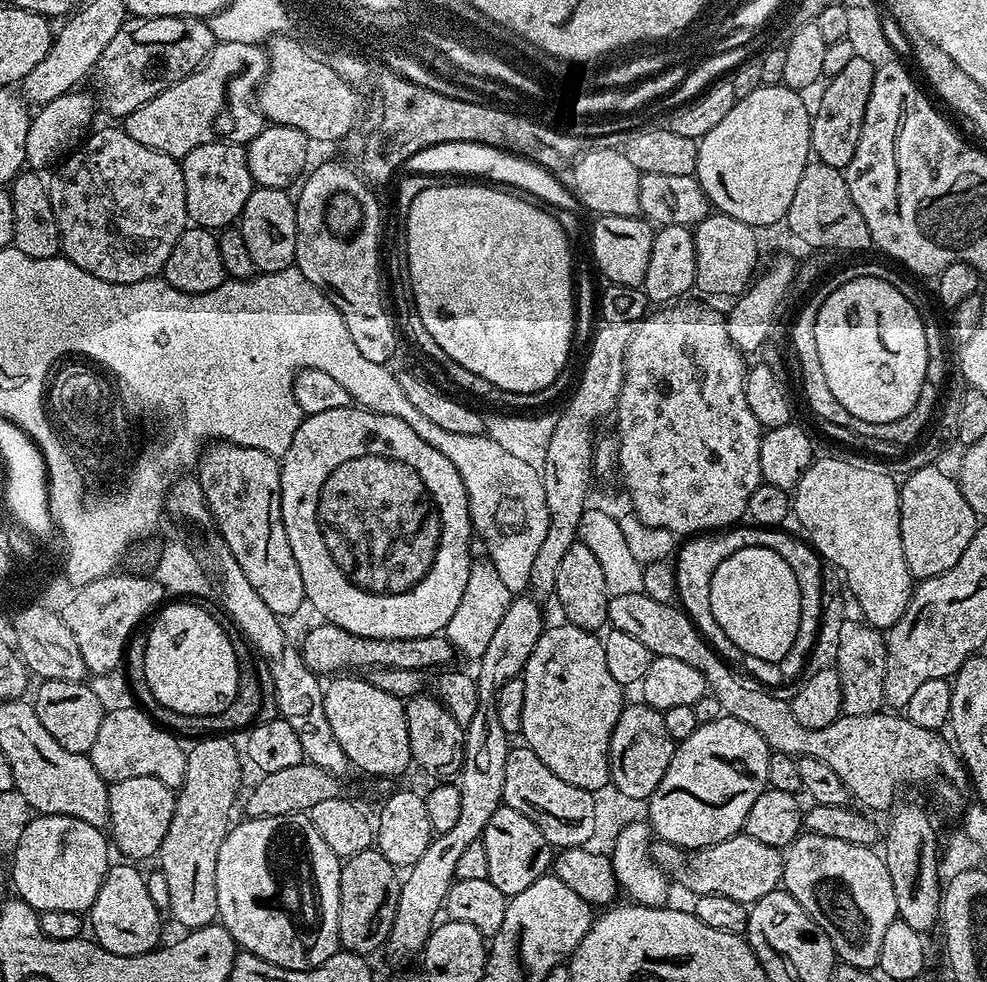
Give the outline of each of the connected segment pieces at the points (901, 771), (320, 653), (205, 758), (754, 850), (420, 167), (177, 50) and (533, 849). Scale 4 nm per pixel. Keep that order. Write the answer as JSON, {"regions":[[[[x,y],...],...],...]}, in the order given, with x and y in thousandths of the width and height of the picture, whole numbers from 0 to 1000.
{"regions":[[[[652,602],[646,605],[626,605],[616,612],[616,635],[619,642],[630,642],[650,654],[662,669],[687,670],[703,678],[716,697],[716,704],[732,715],[734,728],[756,735],[768,743],[782,766],[800,768],[807,772],[820,770],[837,776],[858,800],[862,814],[879,823],[903,824],[909,818],[908,810],[919,798],[941,798],[948,811],[960,823],[976,824],[979,819],[977,805],[983,802],[981,784],[977,781],[968,761],[952,751],[949,743],[926,739],[919,729],[904,723],[886,727],[856,729],[852,727],[841,739],[833,743],[815,741],[804,731],[801,716],[786,711],[781,703],[765,688],[741,677],[716,652],[698,629],[697,624],[684,614],[663,613]]],[[[324,633],[321,640],[314,641],[313,644],[309,646],[308,656],[305,655],[303,661],[304,669],[310,674],[310,678],[314,678],[314,682],[321,686],[329,686],[328,684],[336,684],[332,686],[344,686],[350,682],[361,682],[357,680],[370,680],[370,682],[379,680],[419,680],[422,682],[431,682],[430,680],[438,680],[437,682],[446,682],[451,678],[457,677],[459,673],[461,673],[458,671],[463,671],[464,668],[462,661],[459,660],[453,647],[450,646],[425,648],[424,650],[415,650],[414,652],[371,650],[363,646],[355,646],[355,642],[347,642],[342,637],[338,637],[331,633]]],[[[230,748],[225,749],[208,749],[200,753],[196,762],[189,763],[190,779],[188,780],[188,788],[186,796],[182,799],[178,807],[178,820],[176,821],[176,833],[172,833],[172,845],[168,845],[168,853],[164,853],[164,862],[160,869],[160,877],[162,876],[162,888],[166,891],[166,900],[170,903],[170,925],[174,928],[174,933],[180,940],[186,944],[186,947],[196,945],[208,945],[211,941],[220,940],[223,928],[221,927],[221,902],[219,901],[219,887],[221,886],[221,866],[225,866],[225,857],[229,853],[233,842],[233,836],[236,834],[235,822],[239,819],[239,805],[243,802],[243,774],[245,778],[245,770],[239,767],[239,762],[234,758]]],[[[756,850],[741,851],[736,857],[727,857],[714,864],[688,864],[679,857],[666,854],[660,860],[659,871],[664,880],[674,888],[678,897],[695,907],[701,908],[702,913],[715,910],[732,910],[732,914],[744,914],[744,919],[763,922],[766,918],[776,914],[776,910],[787,907],[794,895],[794,874],[791,865],[776,862],[776,857],[768,857],[768,853]]],[[[490,143],[484,146],[476,144],[442,146],[417,158],[412,163],[410,172],[420,178],[463,179],[462,177],[470,177],[472,179],[469,180],[472,181],[491,181],[497,186],[527,195],[552,209],[557,208],[555,210],[560,213],[582,214],[587,213],[588,210],[583,197],[572,186],[570,188],[558,172],[551,171],[530,159],[524,159],[523,156],[498,150]]],[[[131,15],[108,44],[99,64],[95,98],[100,113],[102,110],[119,120],[131,118],[164,96],[164,92],[176,88],[176,84],[184,84],[184,79],[198,73],[211,60],[220,44],[212,23],[201,16],[144,18]]],[[[508,821],[496,829],[496,837],[492,837],[492,845],[488,852],[492,862],[494,879],[494,895],[509,906],[513,913],[529,910],[533,902],[541,902],[545,894],[556,891],[561,880],[561,865],[555,854],[533,833],[533,829],[525,829],[525,825]]]]}

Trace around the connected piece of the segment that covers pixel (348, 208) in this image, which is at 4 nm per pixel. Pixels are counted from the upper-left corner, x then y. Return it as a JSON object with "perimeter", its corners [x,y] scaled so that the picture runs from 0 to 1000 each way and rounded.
{"perimeter":[[[324,167],[318,171],[307,180],[303,188],[304,200],[299,201],[299,272],[303,273],[306,279],[310,279],[310,283],[314,283],[318,291],[325,293],[334,303],[336,311],[344,317],[347,328],[351,328],[351,336],[355,336],[355,344],[359,344],[363,357],[374,369],[392,372],[393,366],[401,358],[403,326],[395,313],[391,281],[387,273],[385,277],[385,204],[377,197],[380,195],[360,170],[352,171],[349,167]]]}

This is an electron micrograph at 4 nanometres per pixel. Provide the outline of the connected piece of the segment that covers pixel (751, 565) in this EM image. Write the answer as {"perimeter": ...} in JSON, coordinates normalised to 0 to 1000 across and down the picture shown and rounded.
{"perimeter":[[[760,556],[740,564],[723,589],[719,589],[719,621],[727,629],[727,637],[736,642],[736,650],[756,667],[790,676],[804,658],[811,628],[811,598],[804,580],[796,576],[796,568],[779,558]]]}

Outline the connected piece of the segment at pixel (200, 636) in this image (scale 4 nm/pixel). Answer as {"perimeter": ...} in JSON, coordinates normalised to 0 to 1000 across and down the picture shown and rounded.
{"perimeter":[[[199,613],[176,614],[180,615],[167,614],[157,624],[154,641],[149,641],[148,695],[164,719],[185,729],[216,729],[239,713],[242,684],[237,661],[210,618],[202,619]]]}

